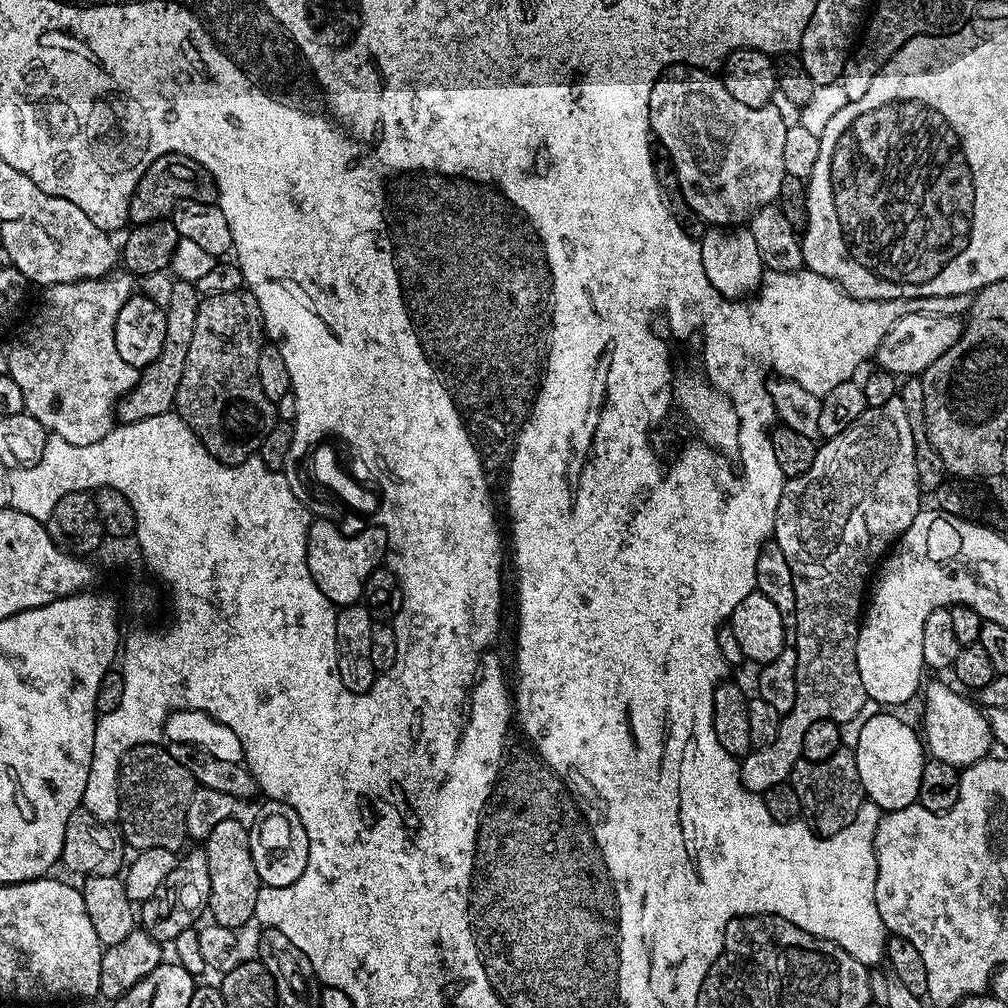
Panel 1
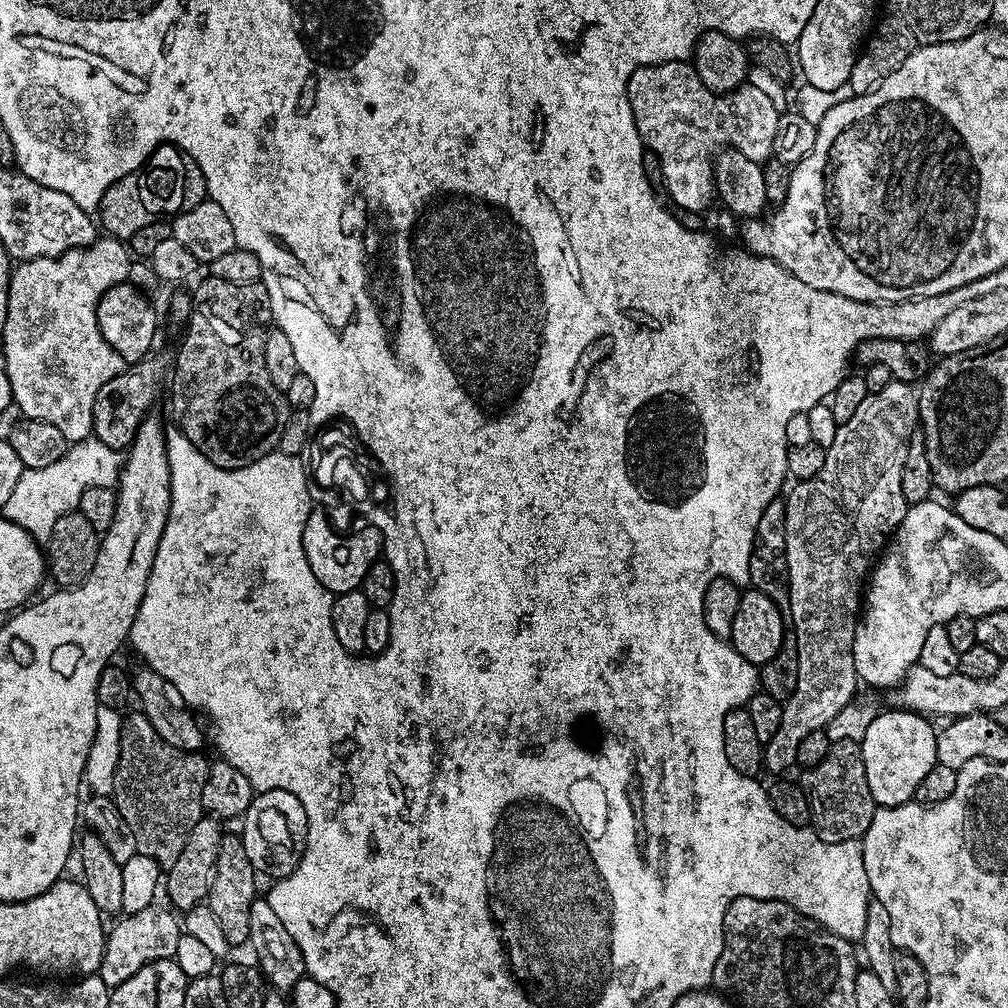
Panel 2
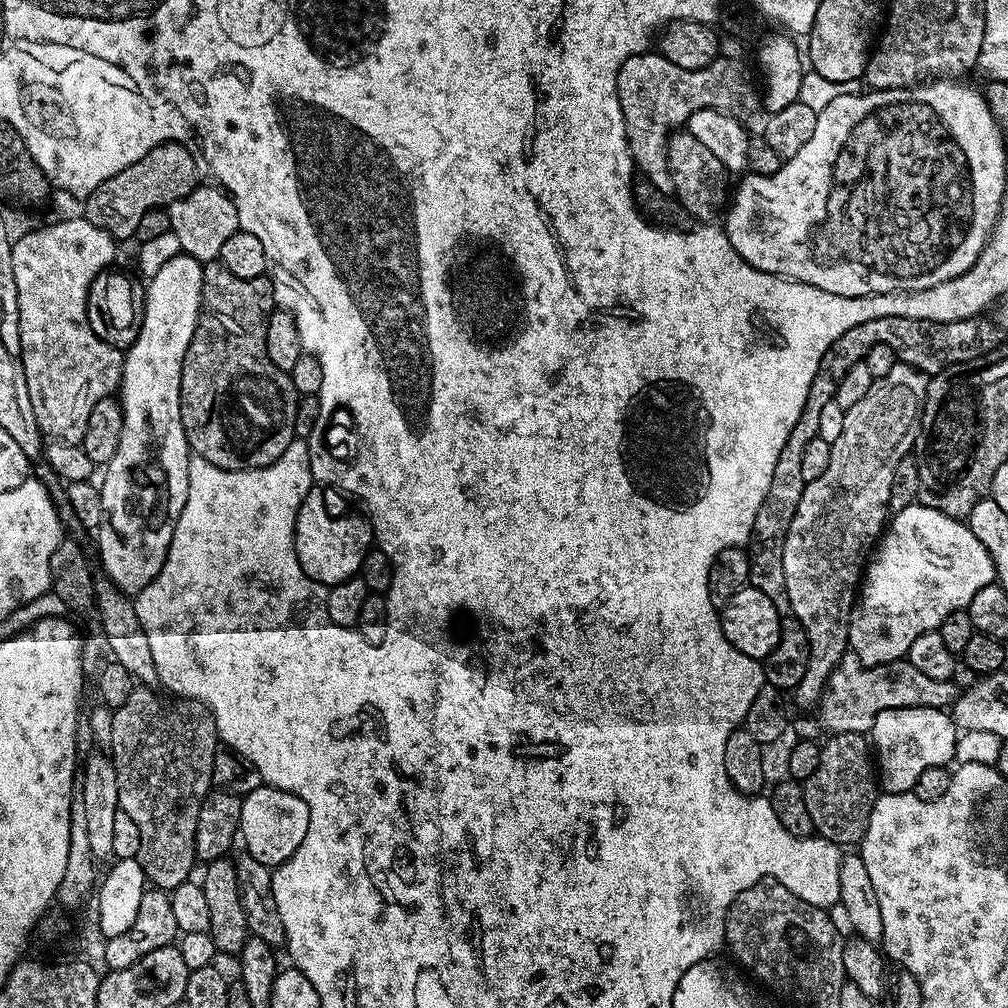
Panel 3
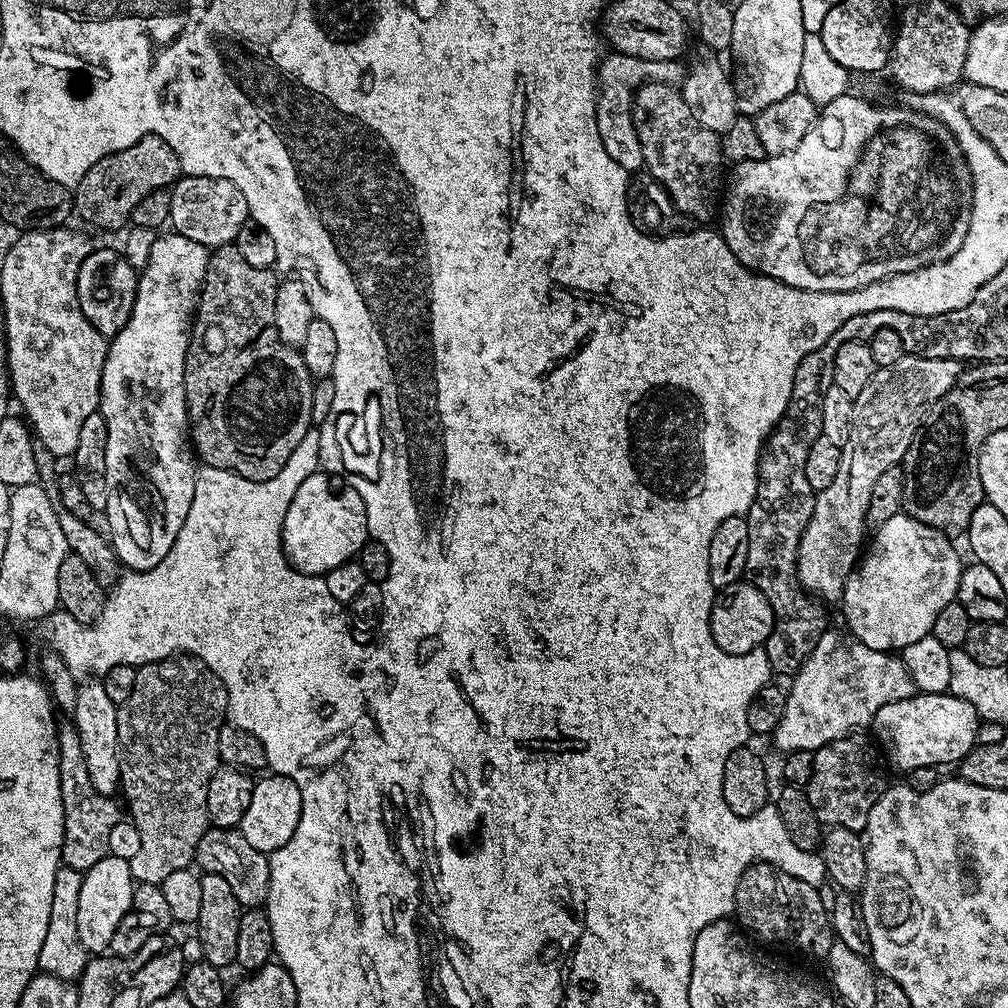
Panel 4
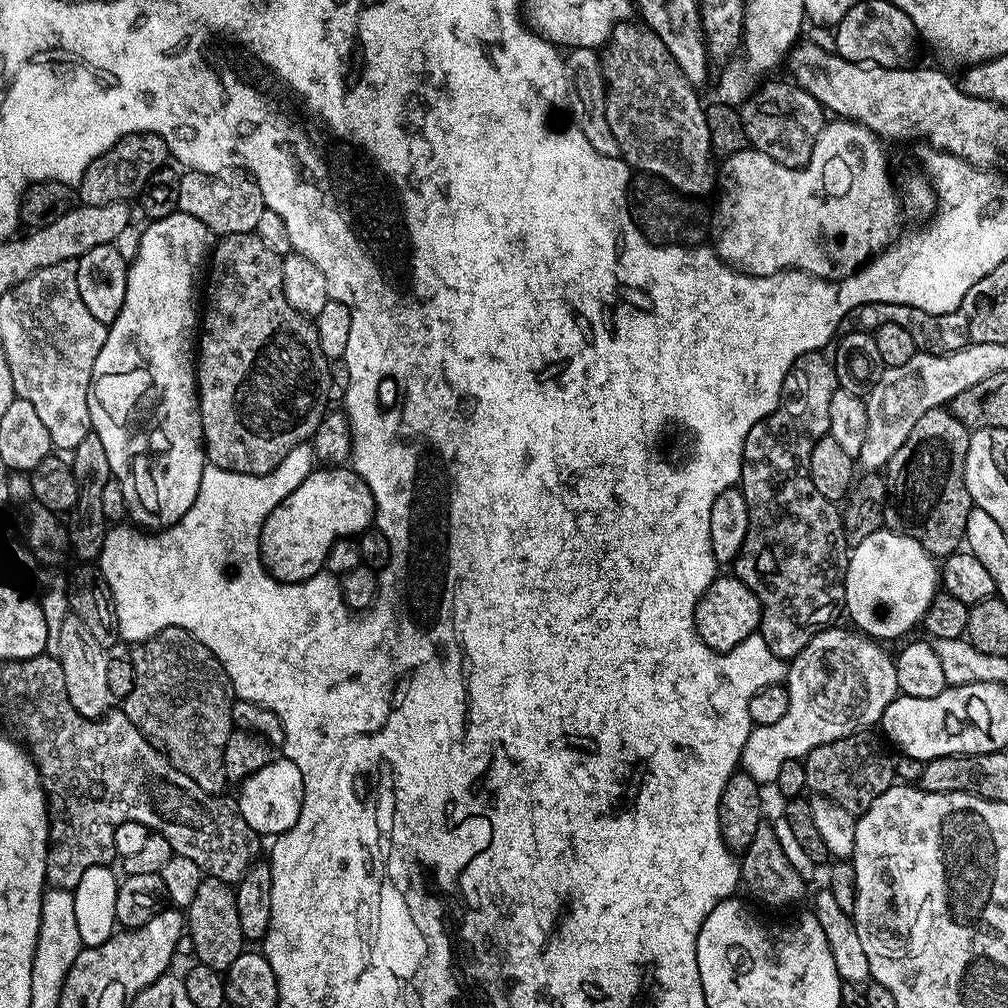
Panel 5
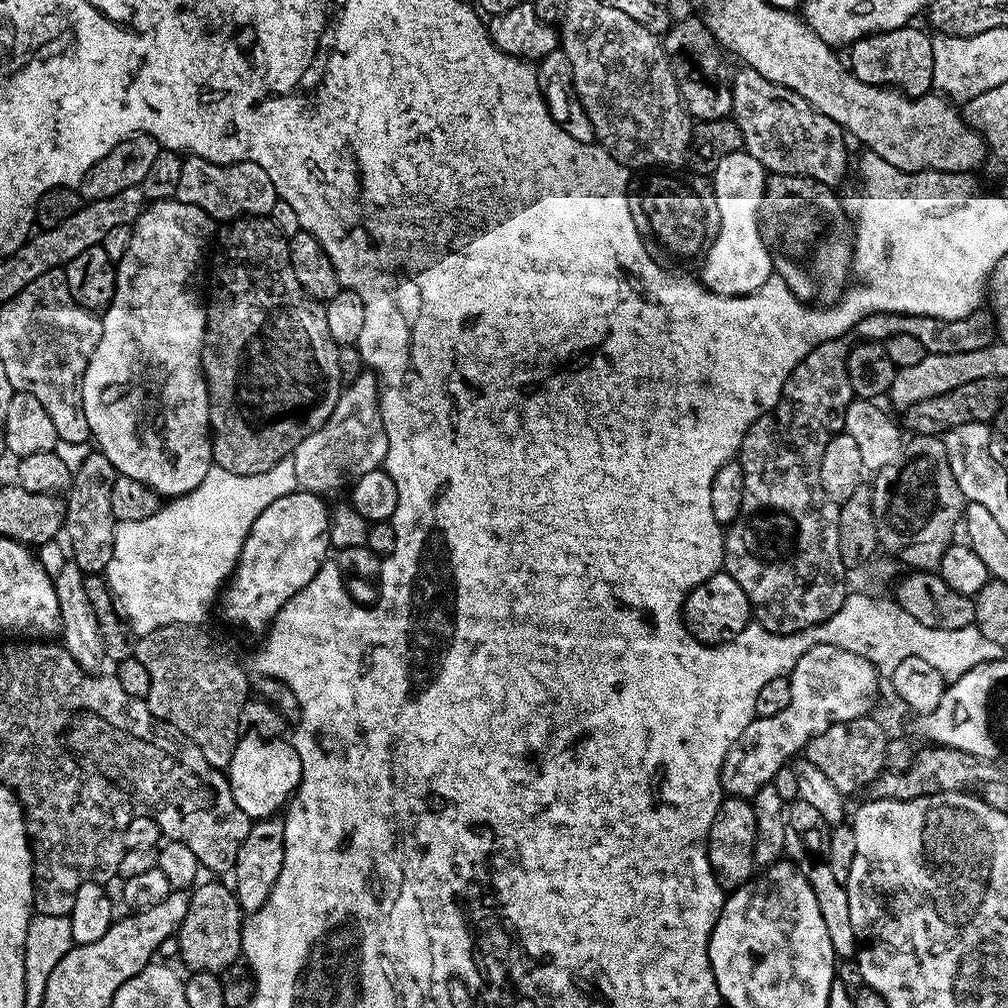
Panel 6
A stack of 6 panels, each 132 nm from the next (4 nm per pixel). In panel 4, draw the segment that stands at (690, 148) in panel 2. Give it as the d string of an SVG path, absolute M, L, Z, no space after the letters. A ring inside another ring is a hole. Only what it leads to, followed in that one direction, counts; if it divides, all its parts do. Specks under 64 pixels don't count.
M609 51L601 59L596 69L596 117L598 118L598 135L602 137L602 146L606 146L606 154L622 166L629 174L636 174L644 168L642 158L642 142L638 142L638 134L634 130L632 105L636 102L636 92L646 83L679 85L686 75L686 68L680 60L654 62L634 58L630 54Z

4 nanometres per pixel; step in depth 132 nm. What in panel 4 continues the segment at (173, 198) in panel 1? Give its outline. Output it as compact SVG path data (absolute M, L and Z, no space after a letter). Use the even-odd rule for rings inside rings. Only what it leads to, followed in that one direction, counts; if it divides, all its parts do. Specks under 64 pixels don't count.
M144 136L134 142L134 146L111 152L86 170L82 182L78 182L74 189L75 215L96 228L123 229L132 219L134 206L138 206L146 194L154 194L154 190L163 188L171 189L181 175L178 154L170 150L166 141L157 136Z

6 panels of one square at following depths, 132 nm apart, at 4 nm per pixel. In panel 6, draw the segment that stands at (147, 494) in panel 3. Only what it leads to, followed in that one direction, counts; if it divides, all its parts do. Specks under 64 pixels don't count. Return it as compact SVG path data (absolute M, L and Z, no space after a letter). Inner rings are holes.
M178 199L154 200L145 207L131 225L132 237L130 246L126 246L126 254L116 265L116 289L110 306L102 313L102 338L86 366L86 374L82 378L82 406L86 410L86 422L92 431L91 439L96 440L95 447L110 458L110 462L116 467L117 473L129 476L146 486L150 486L152 492L158 493L162 498L175 498L184 496L202 478L206 478L206 470L214 466L212 458L212 429L208 423L208 384L204 381L204 363L202 362L202 350L204 349L204 327L208 317L205 297L202 288L196 285L196 271L200 268L200 251L209 247L214 236L214 221L207 216L202 209L193 204L187 204Z

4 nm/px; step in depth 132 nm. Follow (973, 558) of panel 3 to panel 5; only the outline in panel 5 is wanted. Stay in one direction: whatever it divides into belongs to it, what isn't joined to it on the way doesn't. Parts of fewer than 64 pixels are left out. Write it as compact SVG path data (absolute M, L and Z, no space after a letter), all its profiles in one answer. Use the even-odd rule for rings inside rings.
M885 526L851 549L844 579L843 611L846 616L848 612L851 623L863 635L877 642L889 642L923 621L940 587L937 557L931 556L922 542Z

